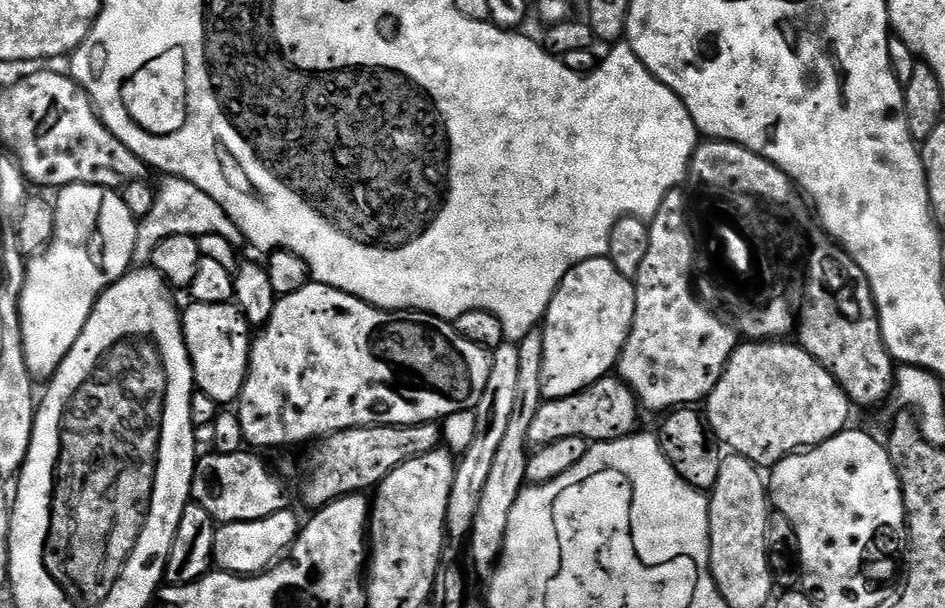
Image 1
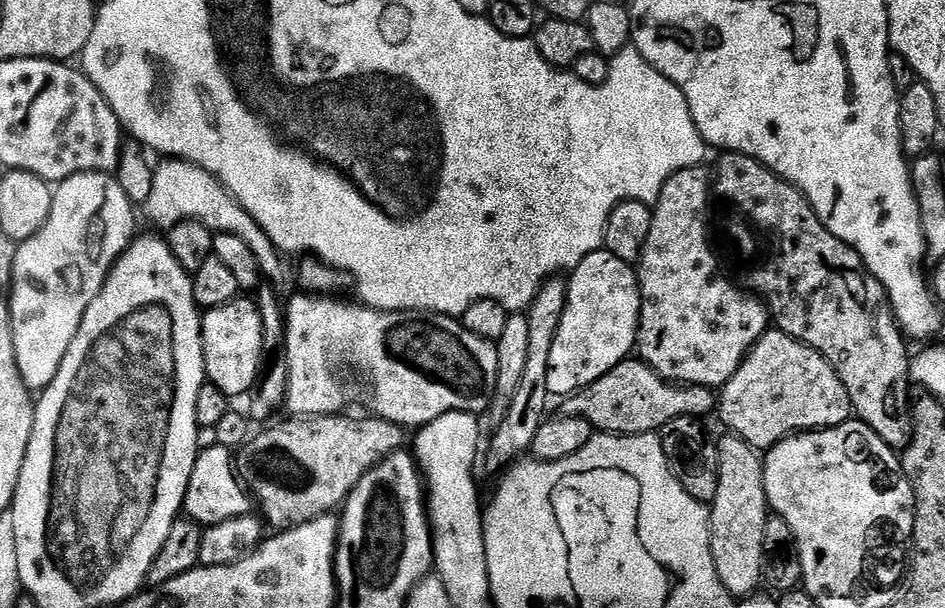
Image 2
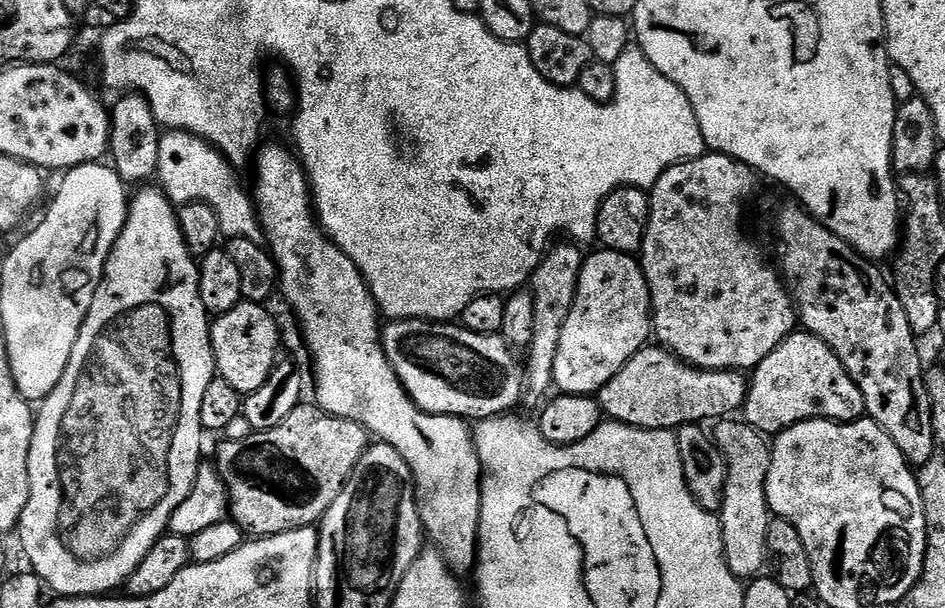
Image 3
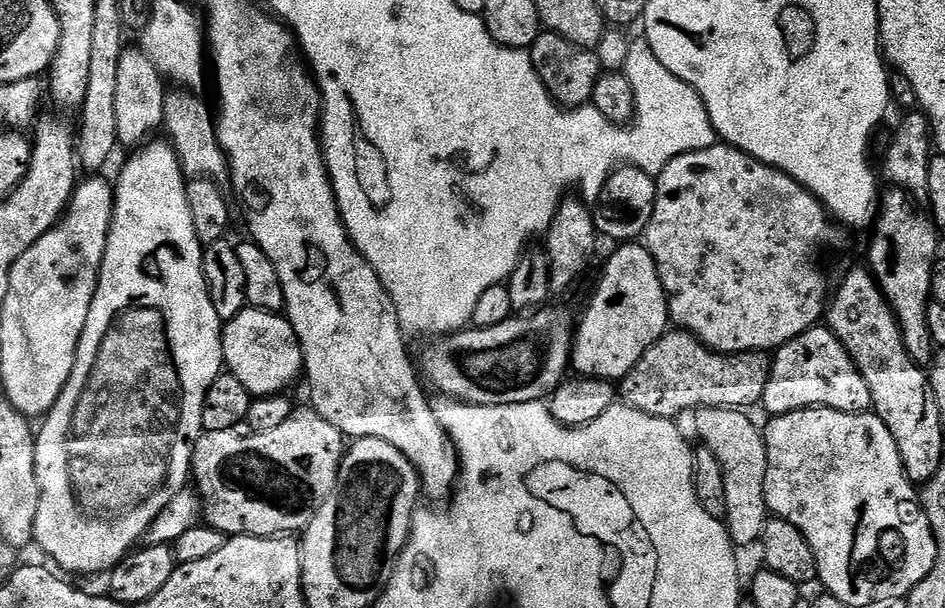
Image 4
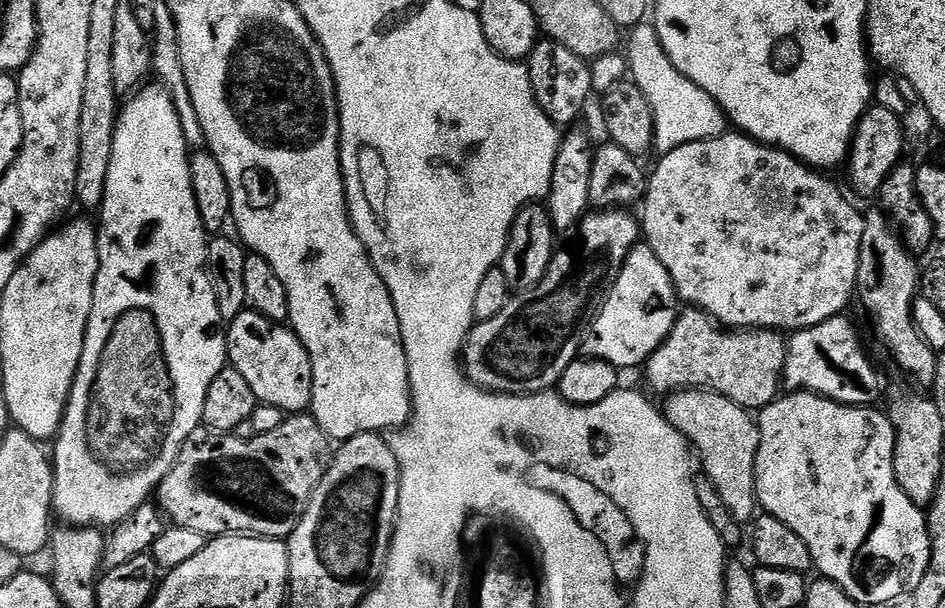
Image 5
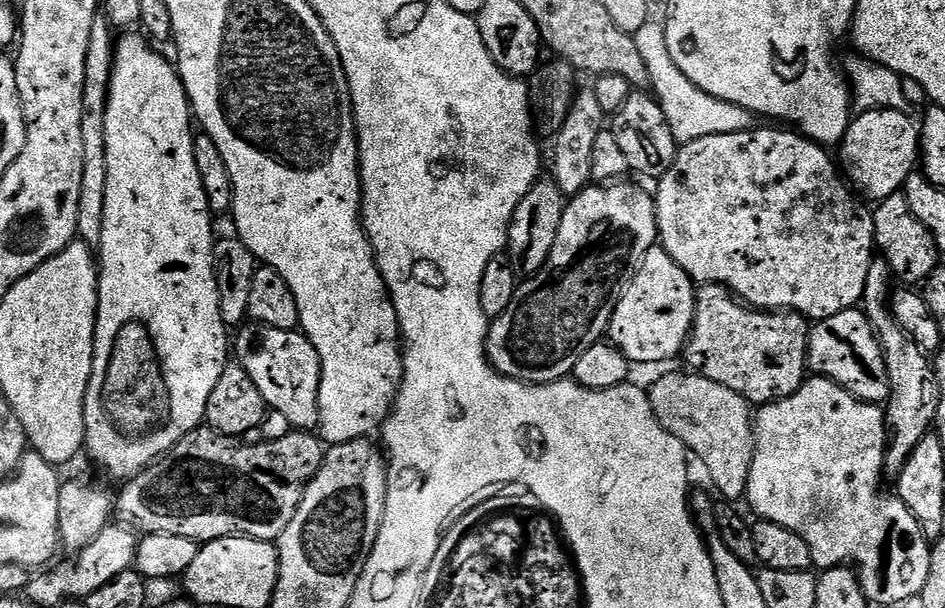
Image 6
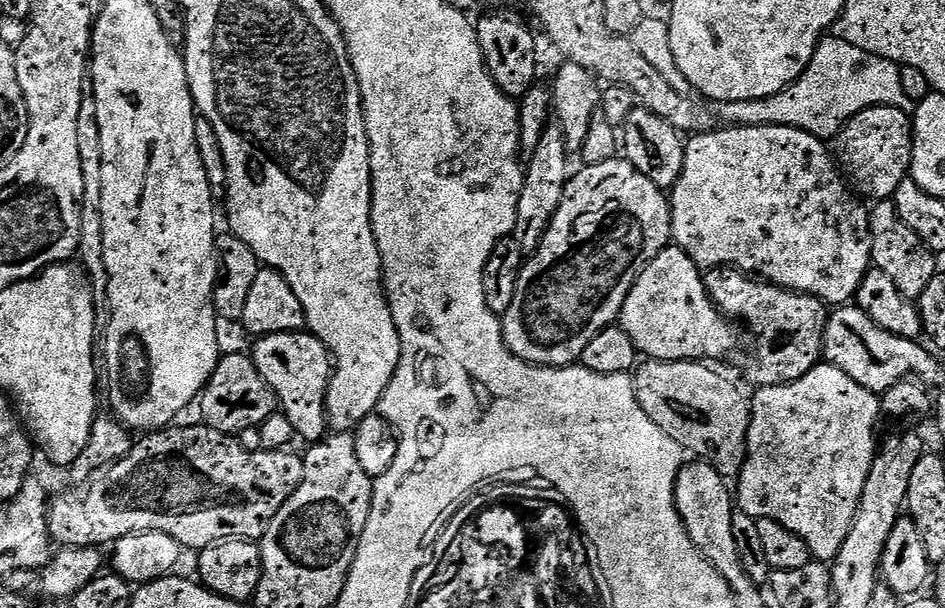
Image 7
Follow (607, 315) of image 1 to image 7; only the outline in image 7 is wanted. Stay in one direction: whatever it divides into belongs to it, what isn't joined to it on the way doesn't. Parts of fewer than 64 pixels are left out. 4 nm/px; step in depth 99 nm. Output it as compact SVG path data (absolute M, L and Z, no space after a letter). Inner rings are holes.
M675 246L664 248L662 254L658 254L658 258L654 258L654 262L650 262L650 266L646 266L646 270L642 270L638 282L630 290L630 294L626 298L624 309L620 312L620 320L622 321L623 328L630 334L634 346L640 351L641 357L647 358L648 360L694 360L697 362L716 362L712 360L720 360L723 356L730 355L740 344L740 332L736 329L739 327L737 327L729 317L725 316L724 313L717 308L711 297L708 296L708 291L704 285L702 269L700 269L681 248Z

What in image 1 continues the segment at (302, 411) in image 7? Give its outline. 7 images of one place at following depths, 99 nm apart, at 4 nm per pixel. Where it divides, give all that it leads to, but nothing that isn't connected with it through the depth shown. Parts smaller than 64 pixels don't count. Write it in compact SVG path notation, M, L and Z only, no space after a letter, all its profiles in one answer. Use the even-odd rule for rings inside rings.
M195 302L189 303L189 308L186 307L182 312L182 319L184 322L184 341L186 342L186 350L190 354L190 362L192 363L192 379L195 387L199 391L210 394L210 398L214 398L214 402L217 406L232 406L240 399L240 391L246 380L246 374L248 373L248 358L250 356L250 350L252 349L253 337L250 335L250 325L246 316L240 311L235 303L231 304L197 304Z

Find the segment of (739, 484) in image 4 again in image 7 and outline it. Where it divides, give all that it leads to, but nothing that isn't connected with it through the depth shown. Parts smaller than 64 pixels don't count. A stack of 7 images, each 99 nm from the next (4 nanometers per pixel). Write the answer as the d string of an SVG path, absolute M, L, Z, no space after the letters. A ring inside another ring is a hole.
M648 360L641 363L634 373L636 381L636 397L650 414L650 422L658 426L678 446L683 448L685 453L694 455L703 463L714 466L718 474L726 478L739 477L744 460L748 456L748 431L752 421L752 410L749 397L743 396L730 381L724 376L715 372L715 367L704 362L694 360Z

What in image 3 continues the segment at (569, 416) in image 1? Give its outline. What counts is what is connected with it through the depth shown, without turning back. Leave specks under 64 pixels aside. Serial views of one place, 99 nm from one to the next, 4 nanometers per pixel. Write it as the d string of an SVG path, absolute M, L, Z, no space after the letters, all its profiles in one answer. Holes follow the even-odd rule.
M645 346L602 386L598 393L601 413L609 421L629 424L636 429L675 430L684 424L703 425L704 420L719 422L744 407L749 377L743 371L715 372L695 368L668 349Z

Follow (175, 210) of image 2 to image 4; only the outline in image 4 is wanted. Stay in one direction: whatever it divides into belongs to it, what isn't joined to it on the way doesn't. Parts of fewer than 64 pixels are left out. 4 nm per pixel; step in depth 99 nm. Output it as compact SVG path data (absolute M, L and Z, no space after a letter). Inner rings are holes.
M172 90L164 98L164 123L163 131L168 131L167 139L170 141L180 169L185 177L195 178L206 176L209 180L223 181L229 175L228 158L216 137L216 126L213 113L208 113L208 108L198 100L191 91Z

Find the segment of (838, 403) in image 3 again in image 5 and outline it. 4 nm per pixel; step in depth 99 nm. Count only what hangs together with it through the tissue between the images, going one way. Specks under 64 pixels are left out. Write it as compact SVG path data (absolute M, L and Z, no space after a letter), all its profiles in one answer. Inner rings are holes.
M841 314L813 328L802 328L791 333L783 387L789 393L813 392L852 408L875 405L880 396L880 376L856 333L856 328Z

